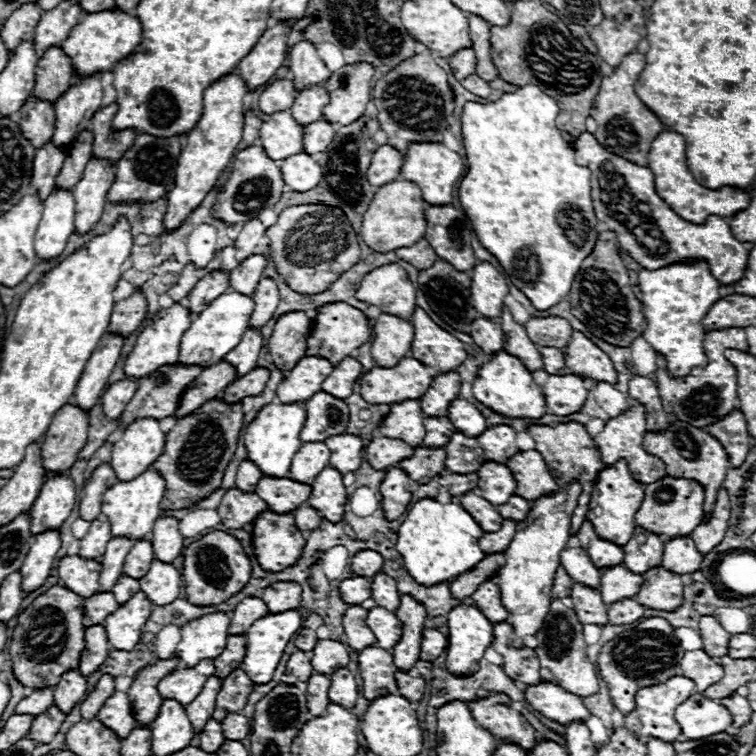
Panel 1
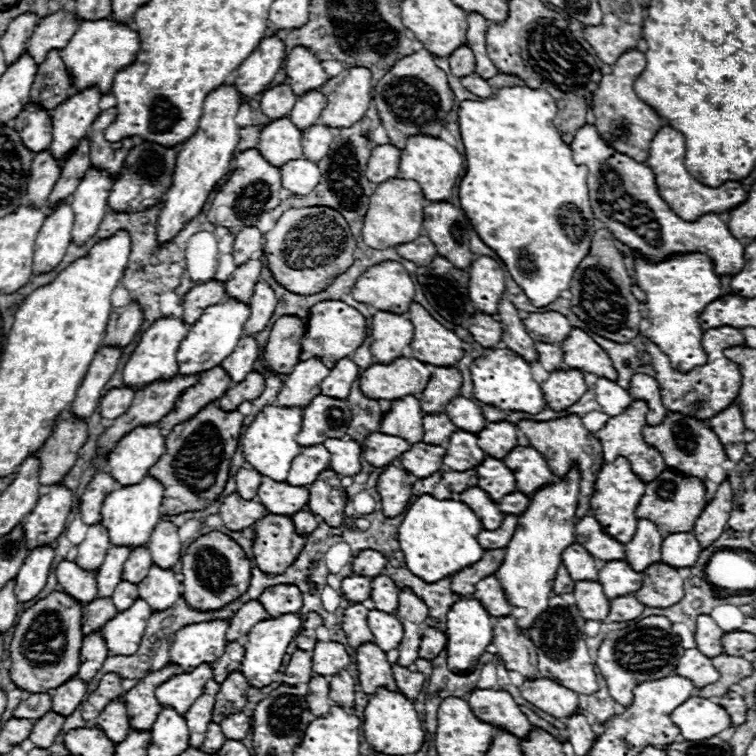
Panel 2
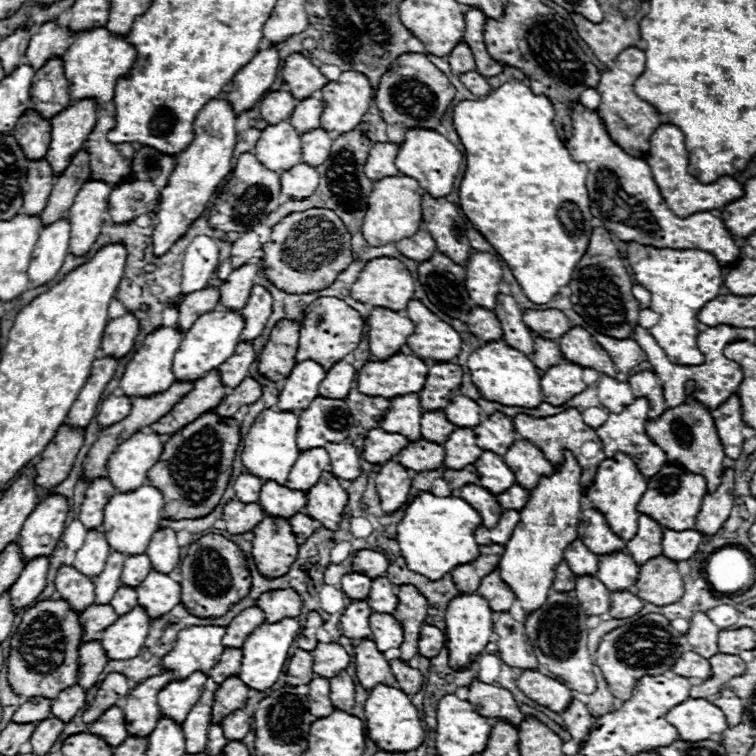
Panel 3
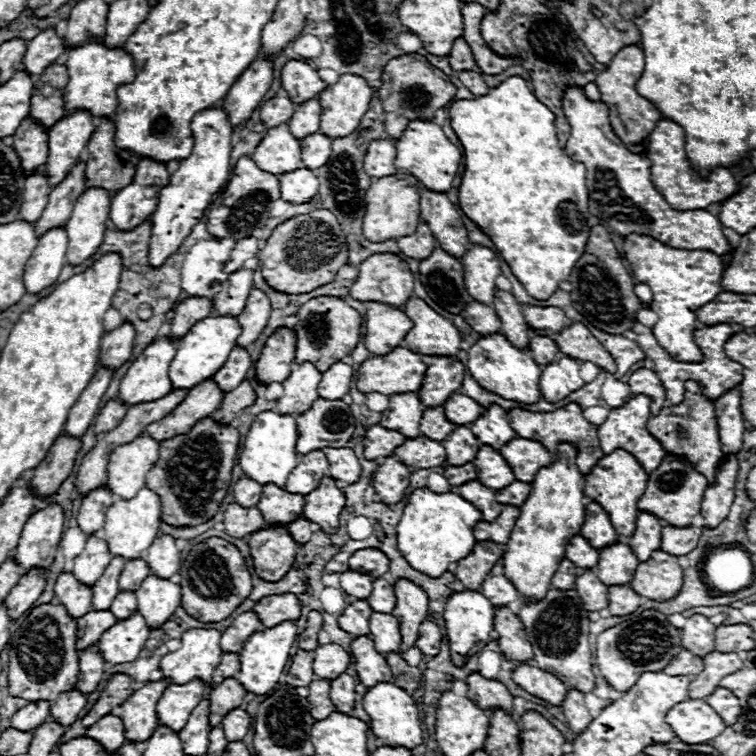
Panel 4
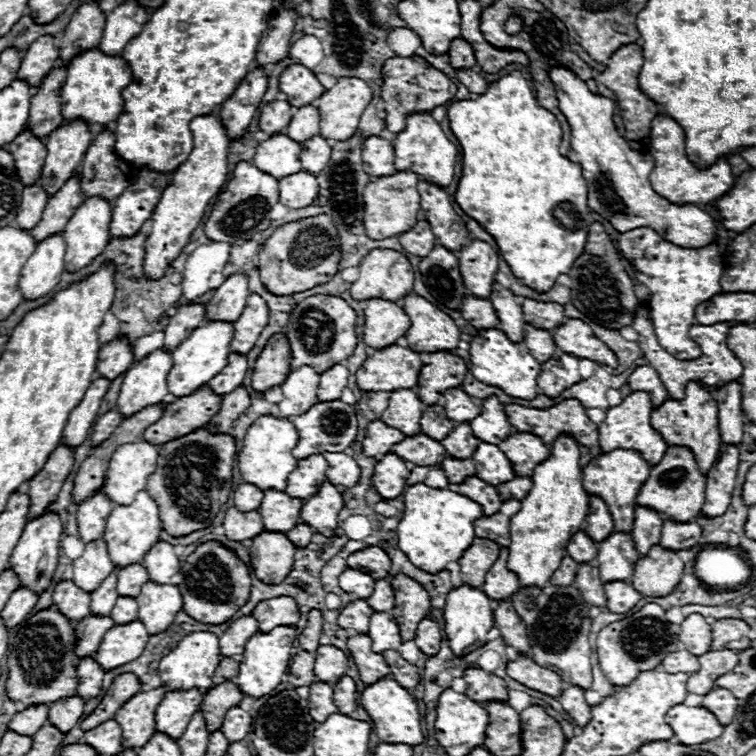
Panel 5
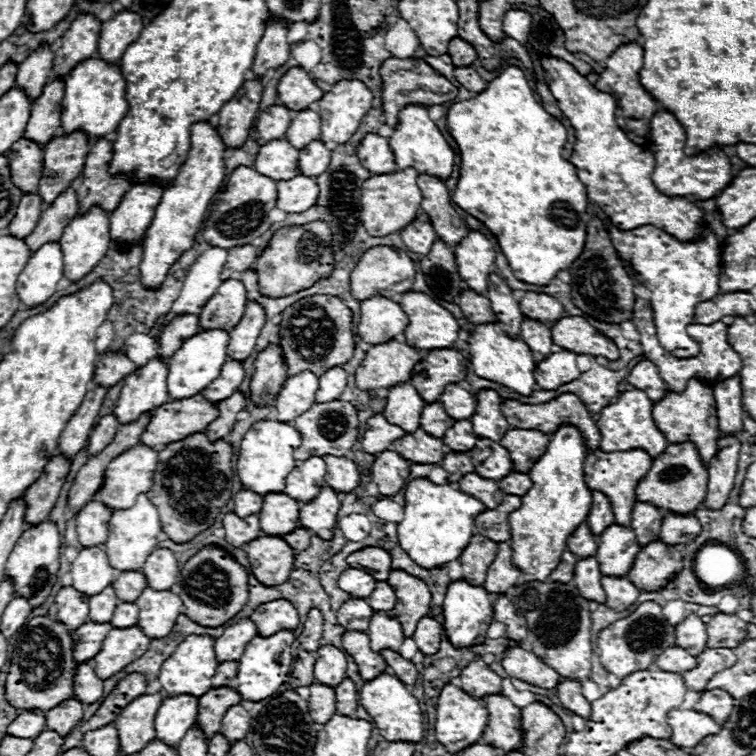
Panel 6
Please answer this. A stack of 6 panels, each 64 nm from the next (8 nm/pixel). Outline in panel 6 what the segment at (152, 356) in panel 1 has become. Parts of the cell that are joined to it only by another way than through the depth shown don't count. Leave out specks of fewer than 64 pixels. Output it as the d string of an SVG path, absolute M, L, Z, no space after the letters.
M152 358L146 366L134 370L124 378L120 398L114 406L114 416L118 424L128 424L138 420L142 412L152 412L168 402L166 390L168 366L160 358Z

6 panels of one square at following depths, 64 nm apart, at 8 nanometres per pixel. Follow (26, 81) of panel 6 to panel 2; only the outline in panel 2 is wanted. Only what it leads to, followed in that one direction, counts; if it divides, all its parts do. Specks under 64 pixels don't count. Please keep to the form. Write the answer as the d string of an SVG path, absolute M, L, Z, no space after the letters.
M62 10L42 18L28 42L28 52L30 56L34 56L34 62L40 64L50 50L62 50L74 36L76 28L78 28L78 22L74 14L68 14L64 18Z

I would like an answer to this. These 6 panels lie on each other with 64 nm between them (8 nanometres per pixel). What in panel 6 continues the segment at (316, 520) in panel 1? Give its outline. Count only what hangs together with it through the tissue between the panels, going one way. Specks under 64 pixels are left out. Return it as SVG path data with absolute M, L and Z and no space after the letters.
M298 528L298 530L290 532L290 536L284 536L284 540L294 548L294 552L306 550L310 544L310 538L312 538L312 532L306 528Z

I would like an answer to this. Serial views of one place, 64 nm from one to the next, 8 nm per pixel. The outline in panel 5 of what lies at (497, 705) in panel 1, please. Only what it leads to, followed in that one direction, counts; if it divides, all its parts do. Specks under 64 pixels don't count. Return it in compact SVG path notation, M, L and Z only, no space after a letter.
M468 668L464 672L464 682L468 684L466 694L478 702L490 702L490 700L508 700L504 680L484 672L482 668Z

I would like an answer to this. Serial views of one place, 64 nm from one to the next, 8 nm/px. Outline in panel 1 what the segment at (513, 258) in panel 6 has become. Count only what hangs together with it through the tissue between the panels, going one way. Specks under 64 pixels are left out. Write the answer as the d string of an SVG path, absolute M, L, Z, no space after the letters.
M526 84L516 92L502 94L502 98L496 102L466 102L462 110L462 138L468 172L458 188L460 204L470 218L480 244L498 258L500 266L512 278L510 282L526 294L536 310L556 306L570 292L582 260L592 252L598 232L606 228L594 216L590 198L590 170L574 162L572 146L562 138L562 132L554 124L556 116L556 100L532 84Z

